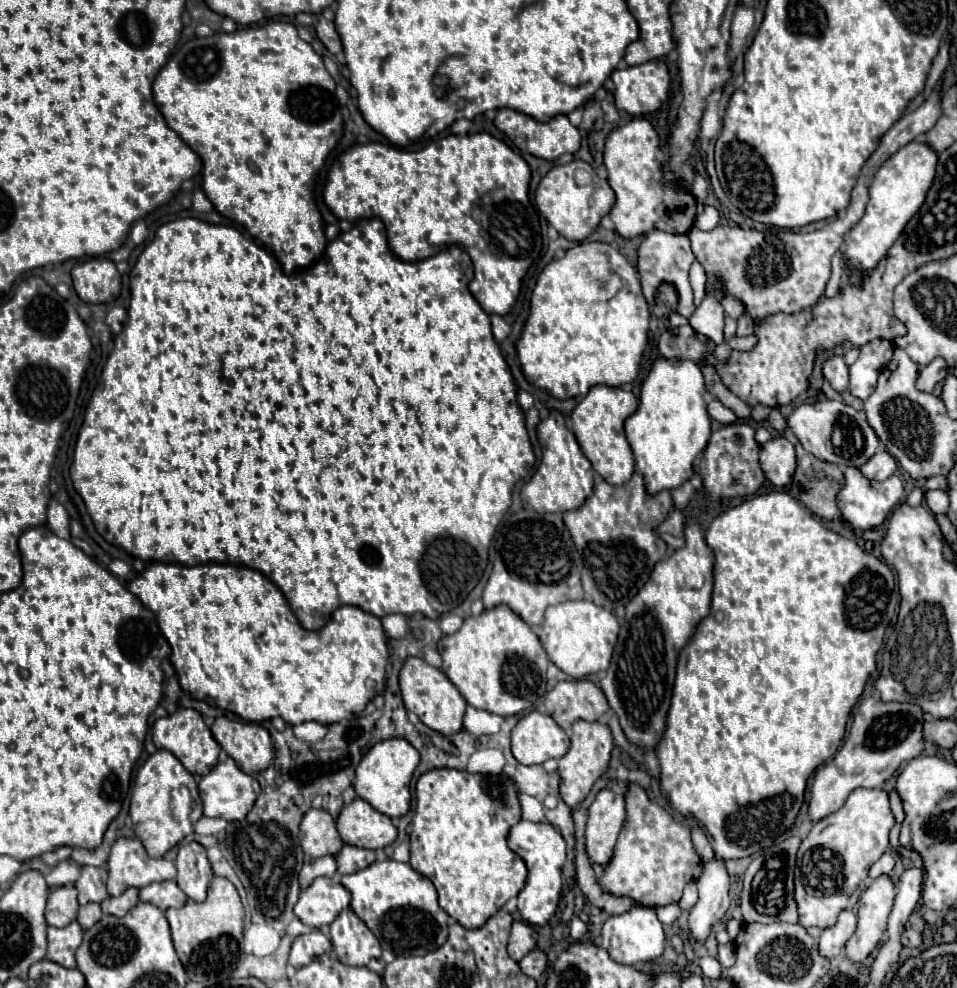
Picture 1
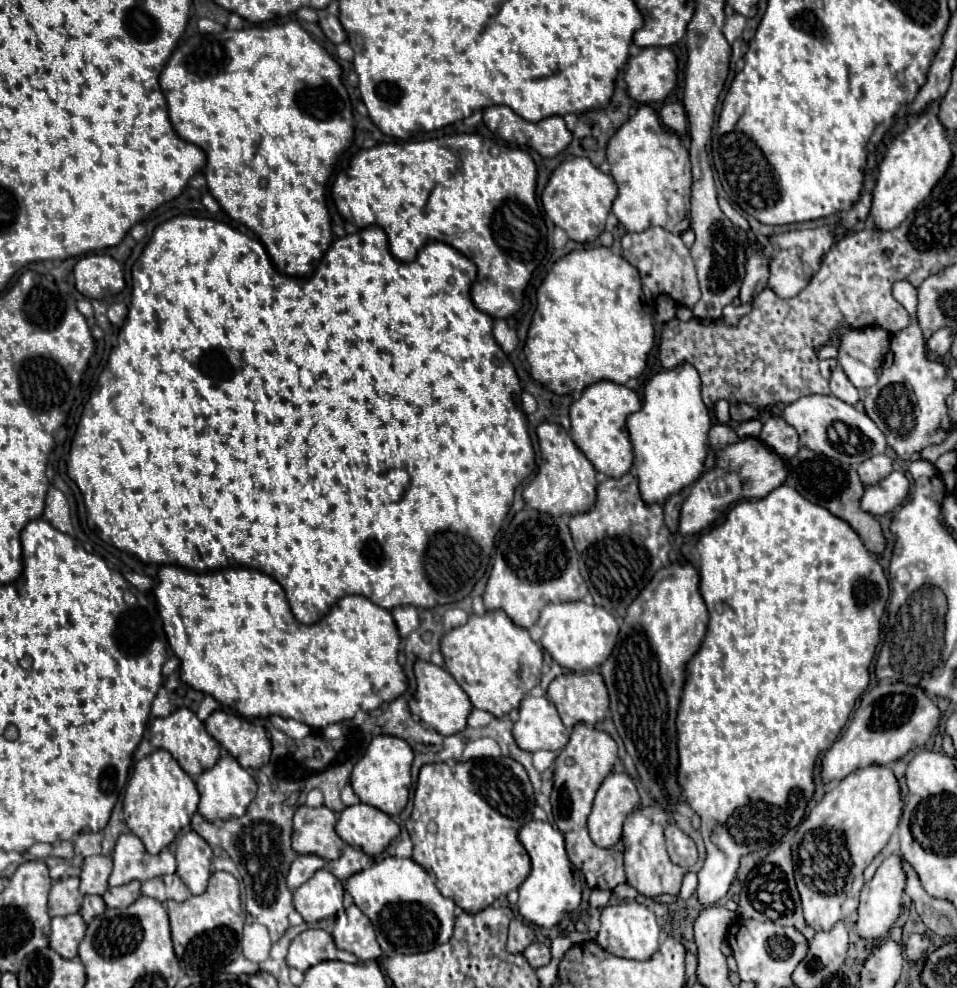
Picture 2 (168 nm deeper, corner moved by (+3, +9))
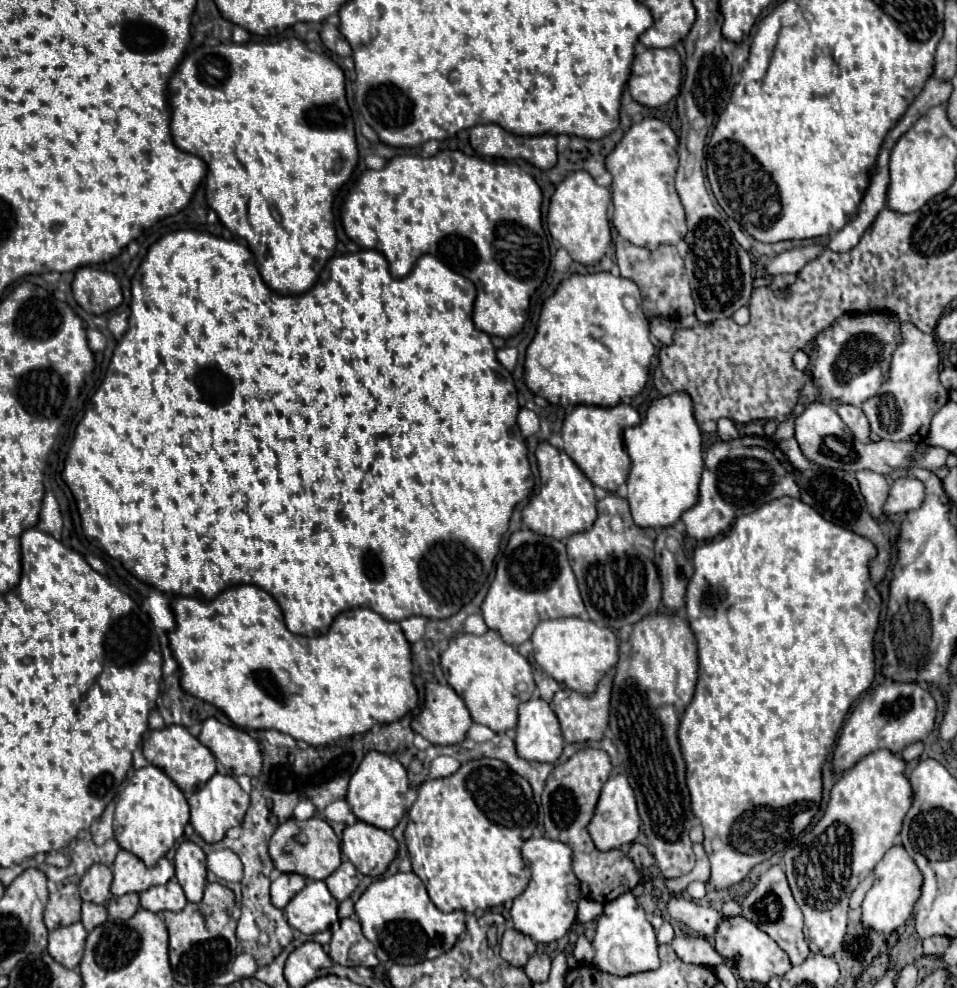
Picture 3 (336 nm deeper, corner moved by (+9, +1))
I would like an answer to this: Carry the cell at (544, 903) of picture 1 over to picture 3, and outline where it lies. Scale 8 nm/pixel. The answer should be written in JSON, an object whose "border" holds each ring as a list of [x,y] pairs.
{"border":[[[530,838],[522,844],[522,856],[532,872],[528,888],[514,900],[510,916],[514,928],[536,942],[550,944],[568,934],[576,920],[580,896],[580,880],[572,872],[572,850],[550,838]]]}

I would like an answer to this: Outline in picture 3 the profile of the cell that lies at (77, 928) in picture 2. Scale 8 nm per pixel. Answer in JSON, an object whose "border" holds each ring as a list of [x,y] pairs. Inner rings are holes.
{"border":[[[76,922],[70,926],[60,926],[54,932],[50,932],[48,952],[56,962],[74,970],[78,966],[78,962],[82,960],[86,936],[88,934],[86,934],[82,922]],[[78,954],[80,954],[80,958],[78,958]]]}

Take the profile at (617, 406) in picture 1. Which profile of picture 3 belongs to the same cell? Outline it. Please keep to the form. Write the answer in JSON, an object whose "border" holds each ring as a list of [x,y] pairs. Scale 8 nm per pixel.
{"border":[[[618,404],[614,408],[598,408],[598,406],[576,406],[570,416],[566,416],[562,424],[562,440],[564,452],[578,464],[578,468],[586,474],[586,478],[608,492],[616,492],[620,484],[626,482],[630,472],[630,458],[624,450],[622,430],[630,426],[638,426],[640,416],[628,404]]]}

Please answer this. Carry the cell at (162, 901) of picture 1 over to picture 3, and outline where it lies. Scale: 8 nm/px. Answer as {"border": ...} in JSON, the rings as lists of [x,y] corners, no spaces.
{"border":[[[172,878],[164,886],[152,886],[146,892],[142,892],[140,904],[142,904],[142,908],[158,914],[158,912],[166,912],[166,910],[180,912],[188,904],[188,900],[186,900],[184,890],[178,884],[178,880]]]}

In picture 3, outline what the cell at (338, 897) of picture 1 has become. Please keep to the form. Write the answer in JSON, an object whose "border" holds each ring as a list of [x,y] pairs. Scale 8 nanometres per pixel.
{"border":[[[310,880],[284,908],[288,924],[302,934],[316,934],[328,930],[336,920],[338,900],[328,892],[324,882]]]}

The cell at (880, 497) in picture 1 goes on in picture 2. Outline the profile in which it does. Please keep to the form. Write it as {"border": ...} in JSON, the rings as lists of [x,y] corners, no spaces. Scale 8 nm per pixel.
{"border":[[[894,470],[878,484],[864,488],[864,496],[860,498],[860,508],[872,516],[888,514],[904,502],[908,490],[910,490],[910,482],[906,480],[904,472]]]}

